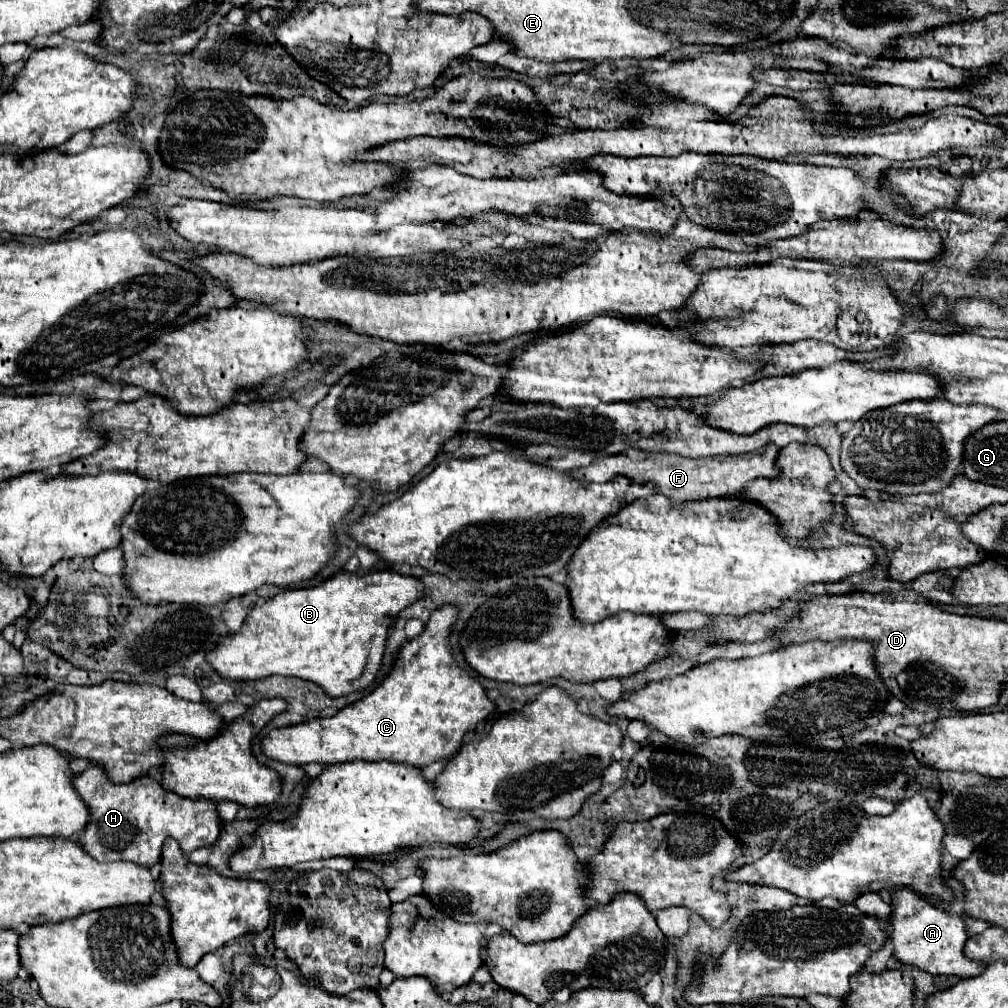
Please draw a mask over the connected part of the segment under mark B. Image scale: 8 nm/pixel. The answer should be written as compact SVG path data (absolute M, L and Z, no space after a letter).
M394 570L366 576L338 572L318 586L284 590L264 604L256 604L240 632L220 638L208 652L208 664L230 680L260 680L266 676L292 676L318 684L324 694L338 698L368 688L384 656L388 630L400 610L422 596L420 578Z

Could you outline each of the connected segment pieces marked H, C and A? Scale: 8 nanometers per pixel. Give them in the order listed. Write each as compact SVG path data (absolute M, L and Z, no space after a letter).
M90 764L72 780L72 786L90 812L88 826L80 834L78 842L82 850L98 862L128 860L150 868L160 860L162 842L166 838L174 838L184 856L188 856L200 846L212 846L220 836L222 822L216 814L216 802L182 798L164 790L158 780L148 776L136 778L128 784L114 784L106 778L100 766Z
M448 604L436 608L430 620L426 622L422 634L410 638L404 646L400 646L394 660L394 668L370 694L338 710L330 718L314 718L294 726L270 730L260 744L262 754L266 754L272 760L296 766L308 762L338 764L352 760L368 760L368 762L388 760L396 764L410 764L422 768L436 760L452 758L460 750L464 736L468 732L474 732L476 722L488 718L494 712L494 702L486 696L484 688L472 676L468 676L466 670L456 666L450 646L446 644L446 636L450 634L450 628L456 622L456 618L458 618L458 608Z
M896 890L892 892L892 912L890 912L890 942L892 942L892 954L902 964L916 966L928 974L946 974L946 976L978 976L984 966L980 962L974 962L964 956L964 942L968 940L964 918L956 914L948 914L940 908L934 908L926 904L922 898L918 898L910 890Z

